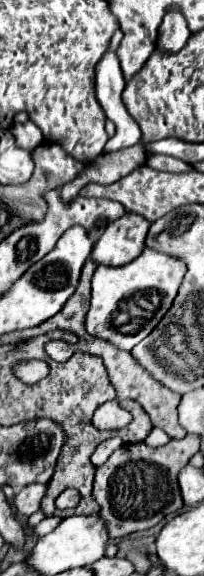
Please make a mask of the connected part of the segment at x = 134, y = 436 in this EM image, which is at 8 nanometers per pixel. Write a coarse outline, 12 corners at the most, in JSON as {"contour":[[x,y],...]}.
{"contour":[[135,400],[121,406],[133,422],[117,434],[125,442],[143,442],[151,432],[147,412]]}

